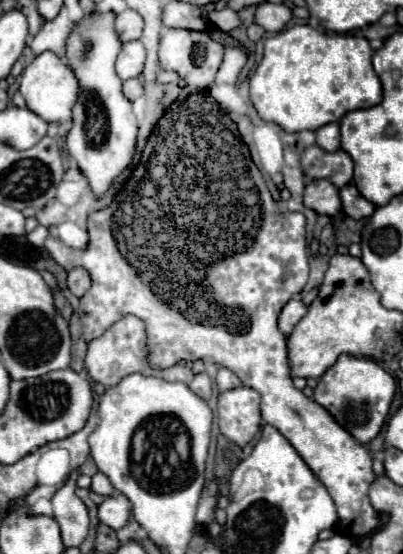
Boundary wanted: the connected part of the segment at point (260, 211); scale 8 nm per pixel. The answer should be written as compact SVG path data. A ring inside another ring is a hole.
M164 29L162 33L162 39L160 39L160 65L162 69L166 71L174 71L178 73L178 77L186 83L178 95L178 101L174 101L166 111L164 115L160 117L156 129L152 131L150 135L150 141L144 145L144 151L142 151L142 157L140 157L140 163L132 169L130 177L122 183L122 187L116 191L114 195L114 201L96 211L96 213L90 213L88 217L88 233L90 233L90 241L86 245L86 249L78 251L78 249L72 249L72 247L66 247L60 239L54 239L54 237L48 237L46 239L46 251L52 255L52 259L62 265L66 271L72 271L74 267L84 267L90 277L92 277L92 287L90 291L80 299L80 307L78 307L78 315L80 315L80 323L82 329L84 329L84 339L86 341L92 341L96 337L100 337L108 327L112 327L118 319L126 317L126 315L136 315L138 319L142 319L146 323L146 347L148 347L148 363L152 367L158 367L158 369L164 369L164 367L172 367L180 361L198 361L198 359L212 359L214 363L234 371L242 383L246 387L252 387L256 389L260 395L262 395L262 419L264 423L276 427L290 443L292 447L298 451L298 455L306 461L306 465L316 473L316 477L326 485L332 501L336 503L336 509L338 509L338 525L336 529L342 529L338 533L342 535L348 535L348 537L366 537L370 535L378 525L380 525L380 519L378 519L378 513L370 507L370 499L368 499L368 489L370 489L370 483L374 481L374 471L372 471L372 457L368 453L368 449L364 445L360 445L346 429L342 429L334 419L332 415L320 407L316 401L310 401L302 391L298 391L294 385L292 385L292 377L290 377L290 367L288 367L288 357L286 357L286 335L278 329L278 315L282 311L282 307L292 299L292 295L300 293L302 287L306 285L308 281L308 255L306 255L306 217L302 213L294 213L294 211L282 211L268 187L266 187L266 181L260 173L260 169L252 163L252 157L250 157L250 151L248 147L244 145L240 133L238 133L238 127L236 123L230 119L230 115L226 115L226 111L216 105L216 101L210 97L208 93L208 87L214 83L214 77L220 69L220 63L222 63L222 55L224 55L224 47L216 41L212 41L204 31L184 31L184 29Z

